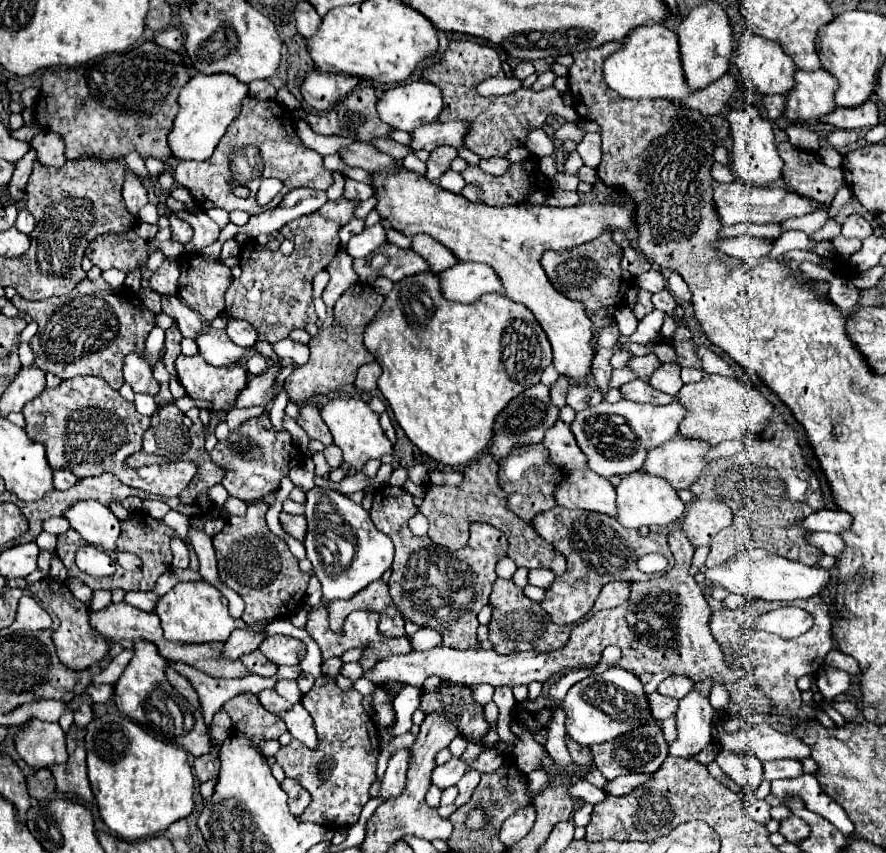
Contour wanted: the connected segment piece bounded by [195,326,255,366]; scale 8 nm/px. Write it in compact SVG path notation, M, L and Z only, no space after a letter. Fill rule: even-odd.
M205 326L205 330L197 336L199 354L211 364L211 366L229 366L245 362L251 354L255 354L255 348L241 348L239 344L233 344L229 336L223 330L215 330L211 326Z

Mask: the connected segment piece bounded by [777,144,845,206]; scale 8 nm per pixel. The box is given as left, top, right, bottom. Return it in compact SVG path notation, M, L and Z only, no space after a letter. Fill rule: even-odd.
M779 144L777 146L779 150L779 156L781 160L785 162L783 166L783 180L785 180L785 186L787 190L795 192L795 194L801 194L801 196L809 196L809 198L815 198L817 202L829 206L835 192L845 186L845 176L841 172L841 168L829 168L825 164L821 164L811 152L805 152L805 150L799 150L799 148L793 148L789 144Z

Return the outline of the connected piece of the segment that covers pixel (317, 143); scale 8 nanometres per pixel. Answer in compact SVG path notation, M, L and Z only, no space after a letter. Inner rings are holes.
M297 120L295 122L295 132L297 132L297 136L301 138L301 142L305 146L309 146L315 152L319 152L321 156L337 154L339 148L345 148L345 144L353 142L353 138L343 138L343 136L321 136L321 134L313 132L311 126L305 120Z

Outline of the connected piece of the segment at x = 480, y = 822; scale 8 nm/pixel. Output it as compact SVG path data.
M471 808L469 816L465 820L465 826L469 830L481 830L481 828L485 828L485 810L483 808Z

